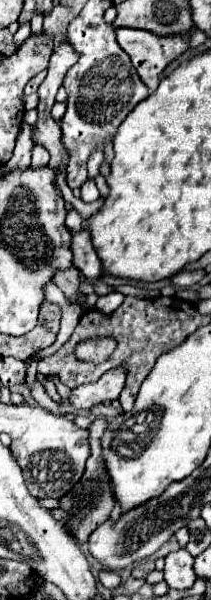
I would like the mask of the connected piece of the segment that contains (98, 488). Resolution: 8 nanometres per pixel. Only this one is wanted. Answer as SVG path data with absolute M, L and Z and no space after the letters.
M98 418L94 420L94 424L90 426L90 458L86 462L86 472L84 472L84 478L82 482L78 482L70 494L66 494L60 504L62 504L62 510L66 510L72 518L68 524L68 528L72 530L72 534L76 536L78 542L86 542L88 536L108 520L112 508L114 508L114 496L112 496L112 488L110 488L110 482L108 482L108 474L104 470L104 464L102 464L102 458L100 458L100 452L102 452L102 446L100 446L100 436L104 434L104 426L106 426L106 420L104 418Z

